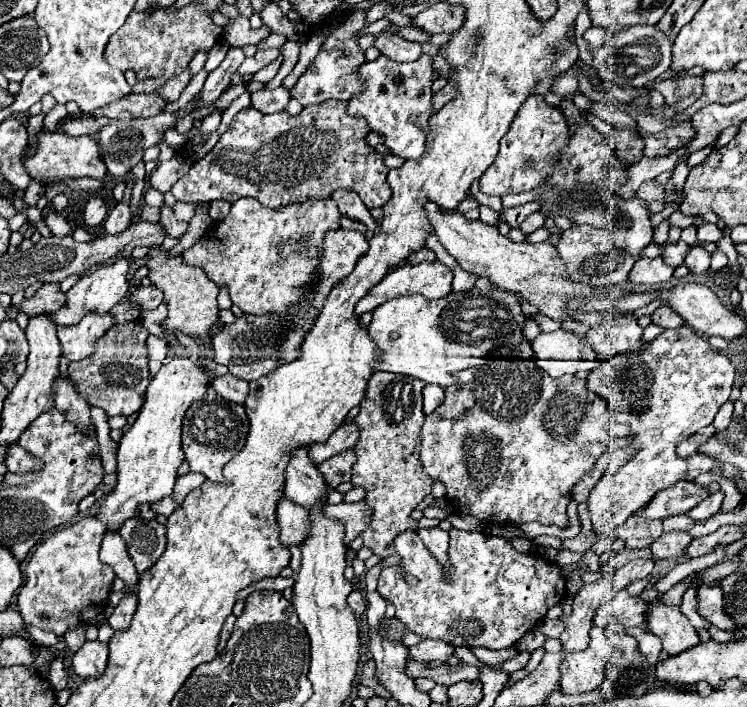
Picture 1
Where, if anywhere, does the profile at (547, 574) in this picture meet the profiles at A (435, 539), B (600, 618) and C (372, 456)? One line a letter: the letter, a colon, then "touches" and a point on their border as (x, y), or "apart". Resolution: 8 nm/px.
A: touches (431, 552)
B: apart
C: touches (398, 535)

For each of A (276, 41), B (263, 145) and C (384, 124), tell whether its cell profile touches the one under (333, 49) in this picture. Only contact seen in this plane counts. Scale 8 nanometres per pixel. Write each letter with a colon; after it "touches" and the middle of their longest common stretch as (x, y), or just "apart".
A: apart
B: touches (324, 101)
C: touches (359, 79)

